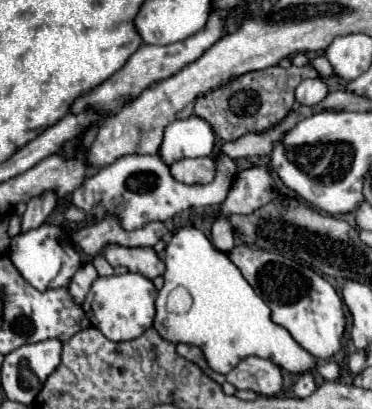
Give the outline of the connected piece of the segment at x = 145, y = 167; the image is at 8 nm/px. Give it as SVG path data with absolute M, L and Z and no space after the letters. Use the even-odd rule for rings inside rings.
M220 152L216 158L216 166L218 166L218 172L214 182L204 186L188 186L188 184L176 182L168 166L164 166L158 156L122 156L118 158L118 162L90 174L82 182L82 186L78 186L72 192L72 204L92 214L94 218L116 216L118 224L124 230L138 230L150 222L158 222L158 220L166 222L174 214L188 210L190 206L204 208L204 206L218 206L220 202L224 202L236 174L236 164L234 160L230 160ZM96 192L100 192L100 200L98 200L98 204L102 206L98 208L100 212L96 212Z

